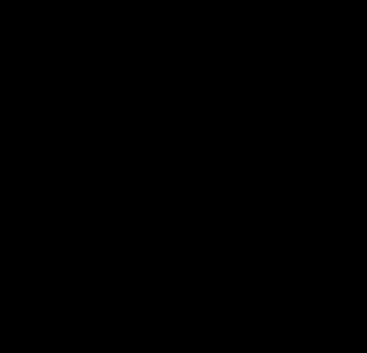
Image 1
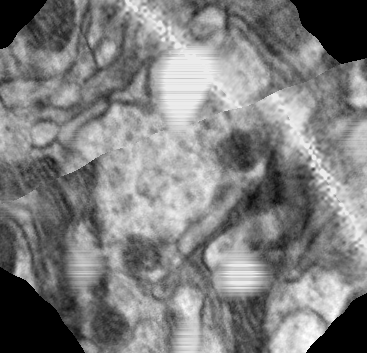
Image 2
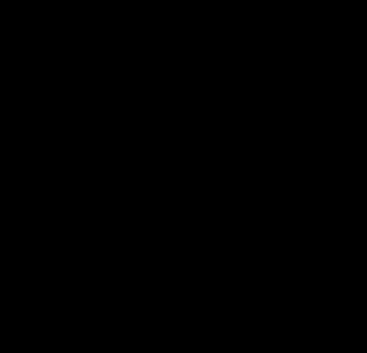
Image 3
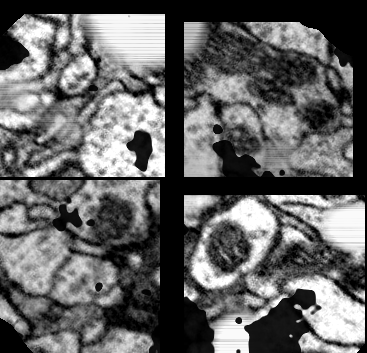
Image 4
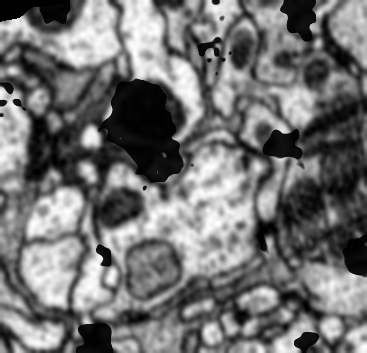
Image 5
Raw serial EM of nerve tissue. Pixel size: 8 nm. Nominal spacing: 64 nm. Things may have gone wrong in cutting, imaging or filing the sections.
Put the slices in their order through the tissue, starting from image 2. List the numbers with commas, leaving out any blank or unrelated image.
2, 4, 5

